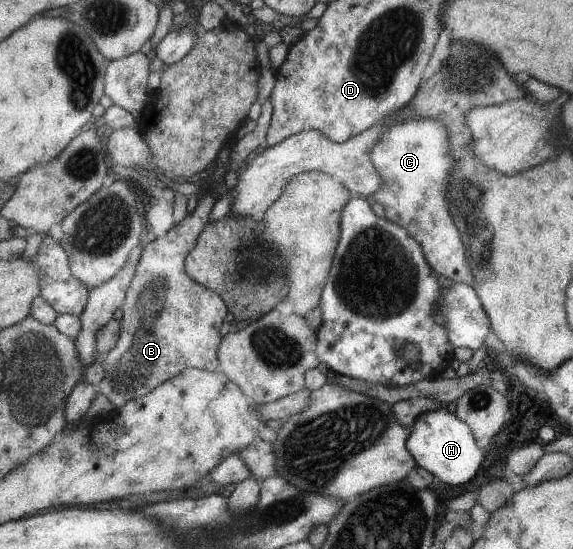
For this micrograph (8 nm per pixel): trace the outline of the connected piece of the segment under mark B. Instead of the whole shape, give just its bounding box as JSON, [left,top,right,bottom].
[96,185,225,408]

